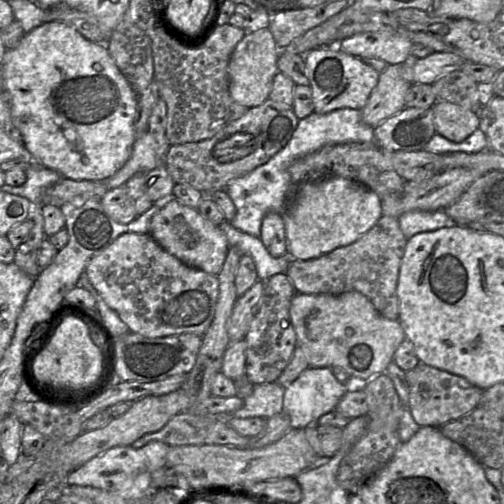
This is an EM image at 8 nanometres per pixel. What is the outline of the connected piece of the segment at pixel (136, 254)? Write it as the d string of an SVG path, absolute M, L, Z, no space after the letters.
M123 233L90 259L84 273L106 304L128 326L130 332L149 338L182 333L194 333L202 337L212 322L219 294L217 275L183 263L162 248L149 233Z

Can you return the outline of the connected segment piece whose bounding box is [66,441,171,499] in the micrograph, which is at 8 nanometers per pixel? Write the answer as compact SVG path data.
M151 441L140 448L133 448L131 445L110 448L72 470L66 483L70 486L91 486L107 490L125 498L142 498L152 492L151 474L166 465L170 447L161 441Z

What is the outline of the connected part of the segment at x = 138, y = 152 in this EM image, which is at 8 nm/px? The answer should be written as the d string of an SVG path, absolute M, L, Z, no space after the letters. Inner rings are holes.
M148 131L140 134L134 143L132 154L125 165L118 170L113 176L105 180L92 180L92 181L103 181L107 190L111 190L120 186L123 186L133 175L138 172L149 172L159 166L163 161L159 159L156 153L156 142L152 134Z

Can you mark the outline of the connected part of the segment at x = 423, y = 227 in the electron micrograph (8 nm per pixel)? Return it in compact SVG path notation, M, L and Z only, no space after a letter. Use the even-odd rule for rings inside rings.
M444 210L410 211L401 215L398 220L400 229L407 239L418 233L431 232L456 224Z

